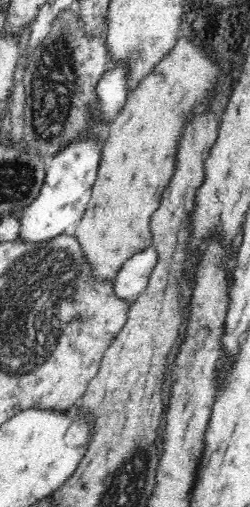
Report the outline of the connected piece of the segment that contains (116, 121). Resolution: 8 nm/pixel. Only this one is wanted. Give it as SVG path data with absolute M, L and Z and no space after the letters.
M181 37L174 51L138 85L137 89L126 95L123 107L115 111L110 123L109 137L101 145L103 153L100 155L99 167L91 187L90 201L73 235L79 243L83 261L88 265L89 281L92 281L92 284L112 281L127 260L152 247L148 222L156 206L159 206L161 193L175 165L175 139L179 137L183 121L187 121L191 109L195 109L195 103L203 97L203 93L207 93L207 89L213 87L219 71L220 68L215 66L214 60L205 50Z

